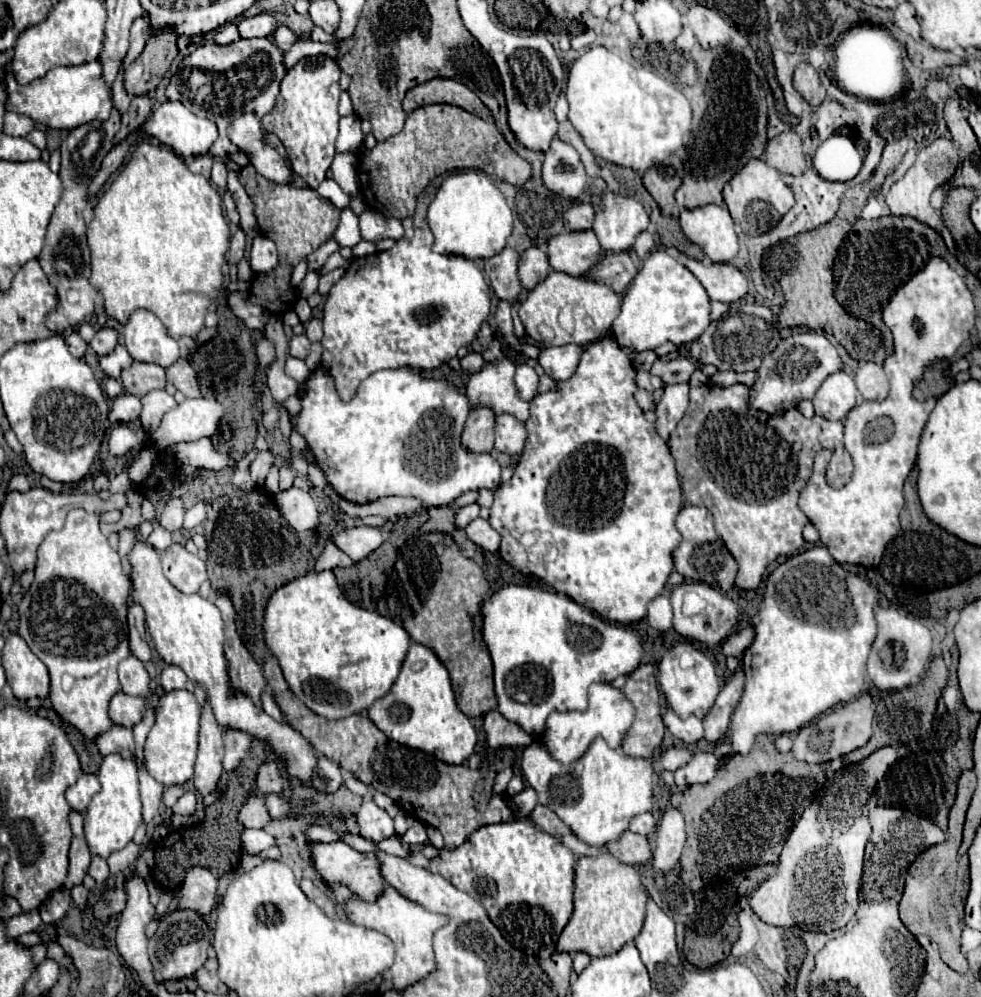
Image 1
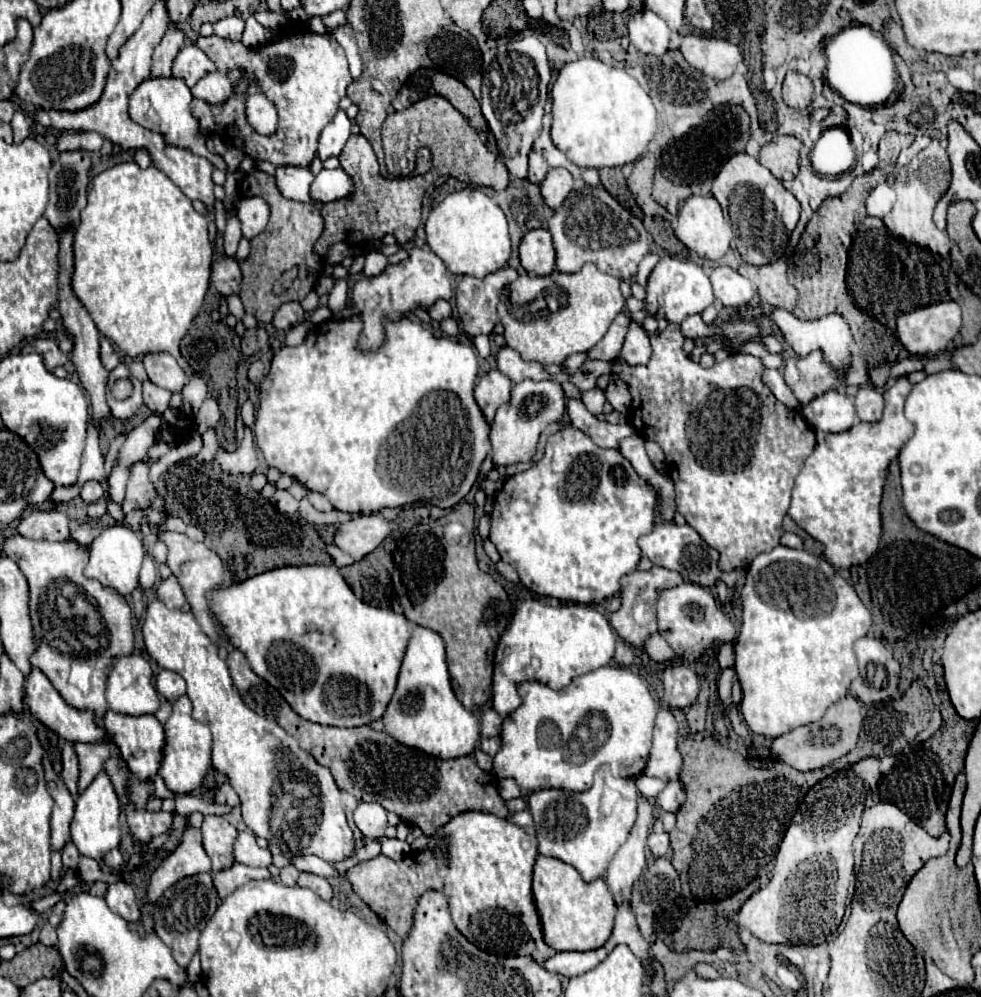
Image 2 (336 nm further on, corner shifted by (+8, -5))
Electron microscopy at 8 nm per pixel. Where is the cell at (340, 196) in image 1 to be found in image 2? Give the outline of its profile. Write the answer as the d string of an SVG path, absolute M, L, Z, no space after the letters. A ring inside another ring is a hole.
M337 112L331 124L327 124L319 136L319 158L325 160L329 156L339 156L347 138L351 134L351 122L345 112Z

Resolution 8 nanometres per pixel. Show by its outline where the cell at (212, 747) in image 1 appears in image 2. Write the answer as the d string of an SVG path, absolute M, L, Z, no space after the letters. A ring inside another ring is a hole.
M205 816L201 834L203 834L203 848L213 862L213 872L231 868L235 864L233 844L239 836L235 826L231 826L223 816Z

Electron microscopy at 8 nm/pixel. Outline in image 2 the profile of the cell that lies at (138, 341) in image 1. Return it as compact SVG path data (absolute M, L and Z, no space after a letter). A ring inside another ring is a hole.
M167 352L147 354L143 356L143 364L149 374L149 380L169 392L181 392L189 382L187 374L181 370L177 360Z

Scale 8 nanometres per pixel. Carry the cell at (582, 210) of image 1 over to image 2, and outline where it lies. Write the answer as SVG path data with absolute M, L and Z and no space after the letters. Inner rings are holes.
M551 168L541 184L541 196L549 208L559 208L573 190L573 176L565 168Z

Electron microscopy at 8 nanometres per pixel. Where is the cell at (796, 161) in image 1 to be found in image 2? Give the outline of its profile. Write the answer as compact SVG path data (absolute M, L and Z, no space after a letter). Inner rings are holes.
M775 136L761 148L759 162L769 168L775 178L791 182L799 170L799 148L801 142L795 136Z

